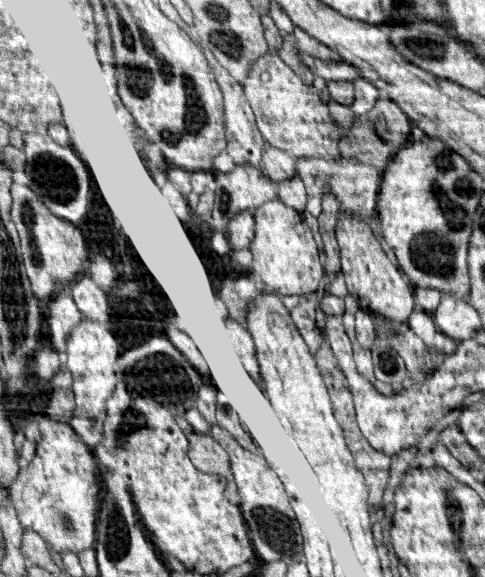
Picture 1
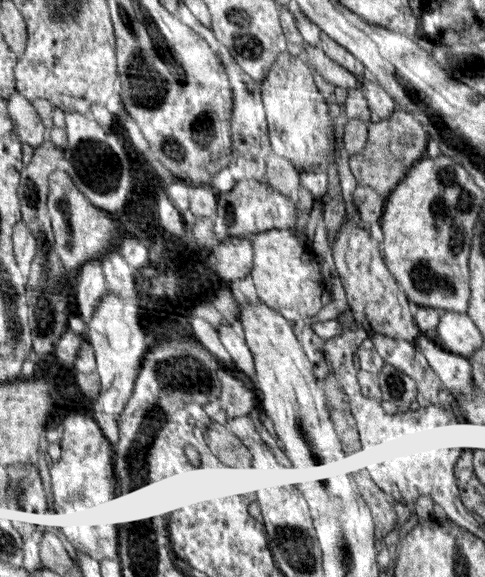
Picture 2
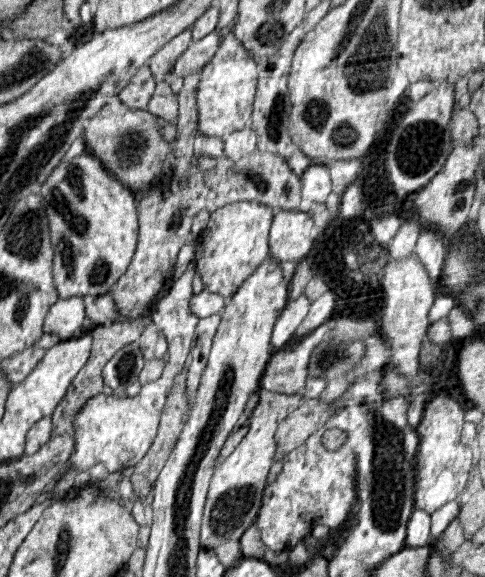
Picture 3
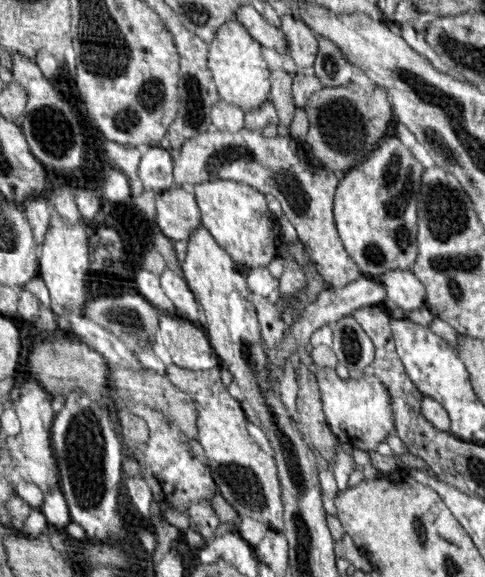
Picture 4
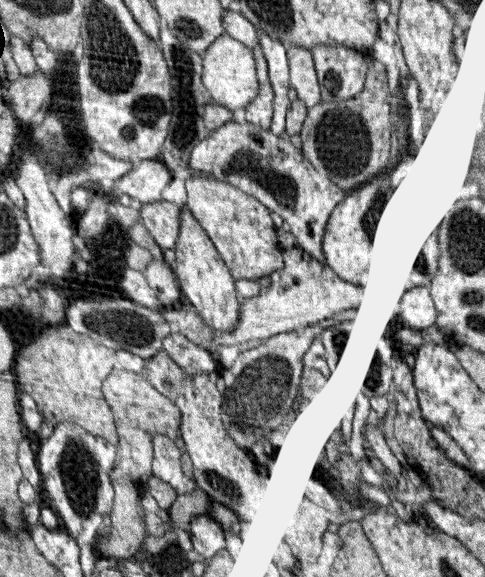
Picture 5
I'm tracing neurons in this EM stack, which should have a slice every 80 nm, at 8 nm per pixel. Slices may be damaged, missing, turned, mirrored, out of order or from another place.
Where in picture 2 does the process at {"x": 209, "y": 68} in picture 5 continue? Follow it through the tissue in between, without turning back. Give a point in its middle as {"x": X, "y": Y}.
{"x": 300, "y": 124}

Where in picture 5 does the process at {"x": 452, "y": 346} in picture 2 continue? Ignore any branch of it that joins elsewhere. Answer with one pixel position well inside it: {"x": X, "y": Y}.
{"x": 418, "y": 313}

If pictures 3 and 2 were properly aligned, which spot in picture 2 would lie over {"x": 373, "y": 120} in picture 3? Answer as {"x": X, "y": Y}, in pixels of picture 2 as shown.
{"x": 142, "y": 137}

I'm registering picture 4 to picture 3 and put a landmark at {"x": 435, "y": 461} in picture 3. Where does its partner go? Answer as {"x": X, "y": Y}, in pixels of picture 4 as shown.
{"x": 42, "y": 445}

